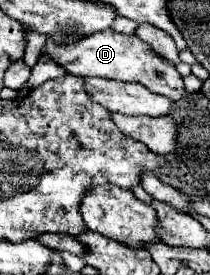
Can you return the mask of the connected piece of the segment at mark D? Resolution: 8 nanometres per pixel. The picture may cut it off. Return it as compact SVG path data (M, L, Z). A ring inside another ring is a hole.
M106 29L106 31L96 31L92 35L86 35L84 39L74 43L56 43L54 39L48 39L46 45L42 47L42 55L44 53L72 75L142 83L150 91L166 95L172 101L180 101L188 97L188 91L184 89L184 81L176 71L176 67L166 63L166 59L158 59L158 55L154 55L150 47L146 47L146 43L142 43L134 35L124 35L124 33Z

